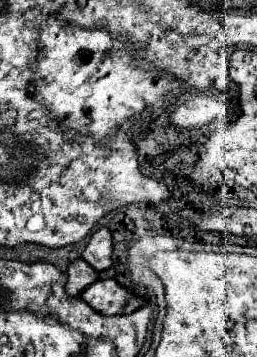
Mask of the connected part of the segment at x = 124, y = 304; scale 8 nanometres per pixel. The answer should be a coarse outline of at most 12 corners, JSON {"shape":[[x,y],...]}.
{"shape":[[114,278],[98,280],[80,298],[104,316],[130,314],[144,298]]}

